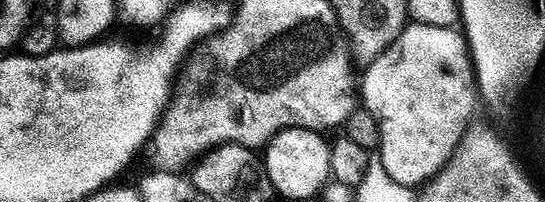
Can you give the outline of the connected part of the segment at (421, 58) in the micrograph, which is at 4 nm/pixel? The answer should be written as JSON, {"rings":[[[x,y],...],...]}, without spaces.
{"rings":[[[405,24],[394,43],[378,54],[363,72],[364,82],[361,85],[359,82],[358,97],[363,108],[368,109],[378,123],[378,156],[382,167],[386,167],[386,175],[403,185],[423,186],[456,150],[457,143],[473,120],[472,108],[478,104],[473,61],[464,33],[456,27]]]}

